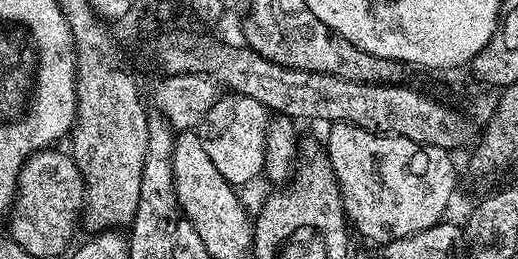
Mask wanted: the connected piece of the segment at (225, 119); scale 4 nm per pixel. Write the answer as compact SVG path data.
M231 92L219 96L204 115L200 126L204 151L208 151L208 159L212 159L216 171L220 171L230 185L243 187L263 176L267 120L268 110L259 101Z

